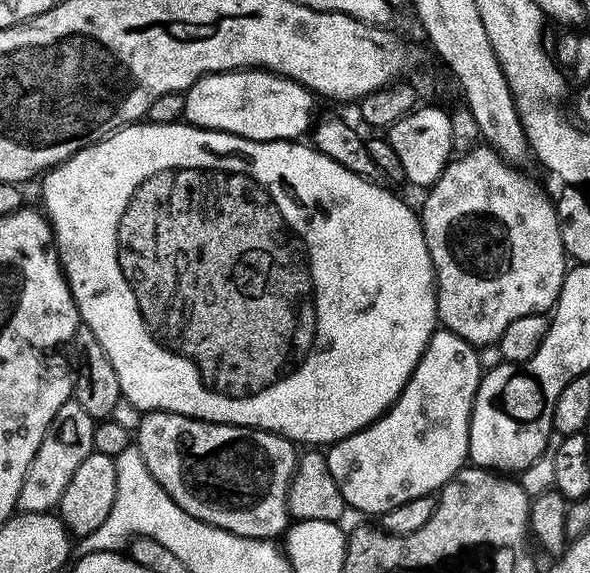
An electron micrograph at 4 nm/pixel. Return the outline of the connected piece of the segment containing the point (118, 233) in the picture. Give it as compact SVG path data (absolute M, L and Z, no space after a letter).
M133 123L133 124L130 124L130 125L126 125L126 126L124 126L124 128L123 128L123 129L117 129L117 130L116 130L116 132L114 132L114 133L109 133L109 134L108 134L108 136L106 136L106 137L103 137L103 139L102 139L102 140L100 140L100 141L96 141L96 142L94 142L94 144L93 144L93 145L88 145L88 146L87 146L87 147L85 147L85 149L79 149L79 151L78 151L78 152L76 152L76 153L75 153L75 154L74 154L74 155L73 155L73 157L71 157L71 158L70 158L70 159L66 159L66 160L65 160L65 161L64 161L64 162L62 162L62 163L61 163L61 165L57 165L57 166L56 166L56 168L54 168L54 169L49 169L49 170L47 170L47 172L45 172L45 173L44 173L44 174L43 174L43 177L42 177L42 180L41 180L41 181L40 181L40 182L39 182L39 184L40 184L40 183L41 183L41 185L40 185L40 201L41 201L41 203L40 203L40 202L39 202L39 204L40 204L40 205L41 205L41 206L42 206L42 212L43 212L43 214L44 214L44 216L45 216L45 217L47 217L47 219L48 219L48 223L49 223L49 225L51 225L51 226L52 226L52 239L53 239L53 241L55 241L55 242L56 242L56 253L57 253L57 255L59 255L59 257L60 257L60 268L61 268L61 269L63 269L63 270L64 270L64 278L65 278L65 279L67 279L67 280L68 280L68 286L69 286L69 287L70 287L70 291L71 291L71 292L72 292L72 298L73 298L73 299L74 299L74 303L75 303L75 304L76 304L76 310L77 310L77 311L79 311L79 312L80 312L80 319L81 319L81 322L83 322L83 324L86 324L86 325L88 325L88 326L89 326L89 327L90 327L90 331L94 331L94 335L95 335L95 336L96 336L96 338L97 338L97 339L98 339L98 343L102 343L102 351L106 351L106 355L107 355L107 356L108 356L108 358L109 358L109 359L110 359L110 363L114 363L114 371L118 371L118 383L119 383L119 384L120 384L120 396L121 396L121 398L123 398L123 400L124 400L124 401L125 401L125 402L127 402L127 404L128 404L128 401L129 401L129 403L130 403L130 404L132 404L132 405L133 405L133 407L134 407L134 408L136 408L136 409L140 409L140 410L139 410L139 411L151 411L151 410L154 410L154 409L162 409L162 410L164 410L164 412L165 412L165 413L181 413L181 414L182 414L182 415L186 415L186 416L187 416L187 417L197 417L197 418L198 418L198 419L202 419L202 420L203 420L203 421L213 421L213 422L214 422L214 423L226 423L226 424L227 424L227 425L249 425L249 426L250 426L250 427L254 427L254 428L255 428L255 429L270 429L270 430L273 430L273 431L275 431L275 432L277 432L277 433L281 433L281 434L282 434L282 436L283 436L283 437L286 437L286 438L288 438L288 440L289 440L289 441L291 441L291 442L293 442L293 443L301 443L301 442L300 442L300 441L305 441L305 443L306 443L306 444L308 444L308 445L305 445L305 446L308 446L308 447L328 447L328 446L331 446L331 445L332 445L332 444L333 444L333 443L335 443L335 442L338 442L338 441L341 441L341 440L342 440L342 438L344 438L344 437L349 437L349 436L350 436L350 435L354 435L354 434L355 434L355 433L356 433L356 432L358 432L358 430L359 430L359 429L364 429L364 428L365 428L365 427L367 427L367 425L371 425L371 424L372 424L372 422L374 422L374 421L376 421L376 420L377 420L377 419L379 419L379 418L380 418L380 417L381 417L381 415L382 415L382 414L383 414L383 413L387 413L387 412L388 412L388 410L389 410L389 409L391 409L391 408L392 408L392 404L393 404L393 403L394 403L394 402L395 402L395 401L396 401L396 400L398 400L398 399L399 399L399 398L400 398L400 392L401 392L401 391L402 391L402 390L404 390L404 388L405 388L405 387L406 387L406 383L407 383L407 382L408 382L408 380L409 380L409 379L410 379L410 375L411 375L411 374L412 374L412 372L414 372L414 370L415 370L415 369L416 369L416 368L417 368L417 367L418 367L418 363L419 363L419 362L420 362L420 360L421 360L421 359L422 359L422 355L423 355L423 354L424 354L424 348L425 348L425 347L427 347L427 346L428 346L428 341L429 341L429 340L430 340L430 338L431 338L431 337L432 337L432 335L433 335L433 333L435 333L435 332L436 332L436 330L437 330L437 328L438 328L438 318L437 318L437 316L436 316L436 282L435 282L435 280L434 280L434 278L433 278L433 276L432 276L432 260L431 260L431 259L430 259L430 251L429 251L429 250L428 250L428 248L427 248L427 247L426 247L426 239L425 239L425 238L424 238L424 232L423 232L423 231L422 231L422 227L421 227L421 226L420 226L420 218L419 218L419 216L418 216L418 213L417 213L417 210L416 210L416 209L415 209L415 208L414 208L414 209L413 209L413 210L412 210L412 209L411 209L411 207L410 207L410 206L408 206L408 205L407 205L407 203L406 203L406 202L404 202L404 201L403 201L403 199L402 199L402 198L400 198L400 197L395 197L395 195L394 195L394 194L392 194L392 193L391 193L391 191L390 191L390 190L388 190L388 189L383 189L383 187L382 187L382 186L383 186L383 184L380 184L380 183L377 183L377 182L374 182L374 181L367 181L367 180L366 180L366 179L365 179L365 178L364 178L364 177L359 177L359 176L358 176L358 175L354 175L354 171L346 171L346 167L342 167L342 166L341 166L341 165L339 165L339 164L338 164L338 163L334 163L334 159L330 159L330 158L329 158L329 157L327 157L327 156L326 156L326 155L322 155L322 154L321 154L321 153L319 153L319 151L318 151L318 150L316 150L316 149L315 149L315 147L313 147L313 146L312 146L312 145L311 145L311 144L308 144L308 145L300 145L300 144L304 144L304 143L297 143L297 142L296 142L296 141L295 141L295 140L291 140L291 141L251 141L251 140L250 140L250 139L246 139L246 138L245 138L245 137L236 137L236 136L235 136L235 135L234 135L234 134L233 134L233 133L220 133L220 132L218 132L218 130L216 130L216 129L198 129L198 128L196 128L196 126L195 126L195 125L189 125L189 124L187 124L187 123L177 123L177 124L174 124L174 125L153 125L153 124L151 124L151 123Z

